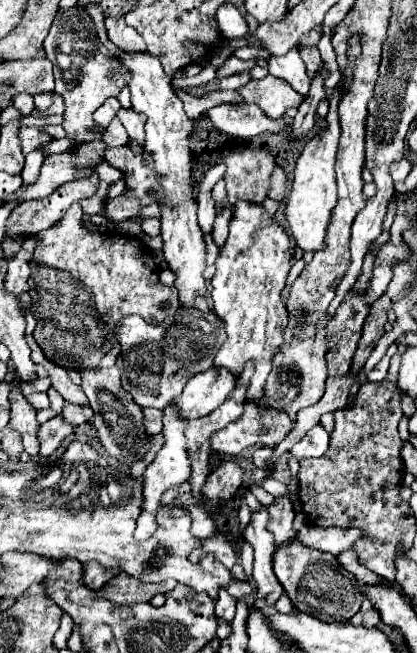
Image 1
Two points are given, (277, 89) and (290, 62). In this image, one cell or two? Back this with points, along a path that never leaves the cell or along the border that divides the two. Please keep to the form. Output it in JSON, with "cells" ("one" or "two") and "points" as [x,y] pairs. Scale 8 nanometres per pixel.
{"cells":"two","points":[[269,73],[273,77],[278,77],[288,82],[288,84],[290,86],[293,86],[301,95],[303,95],[305,99]]}

